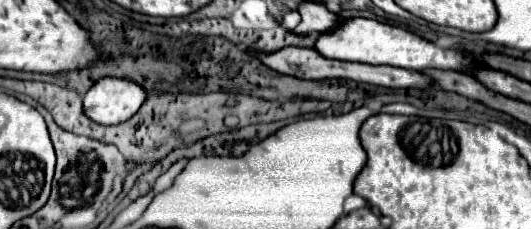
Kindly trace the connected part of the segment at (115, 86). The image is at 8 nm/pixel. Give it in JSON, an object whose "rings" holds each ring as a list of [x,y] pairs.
{"rings":[[[100,78],[84,94],[84,114],[102,126],[114,126],[130,120],[142,102],[146,92],[132,80]]]}

